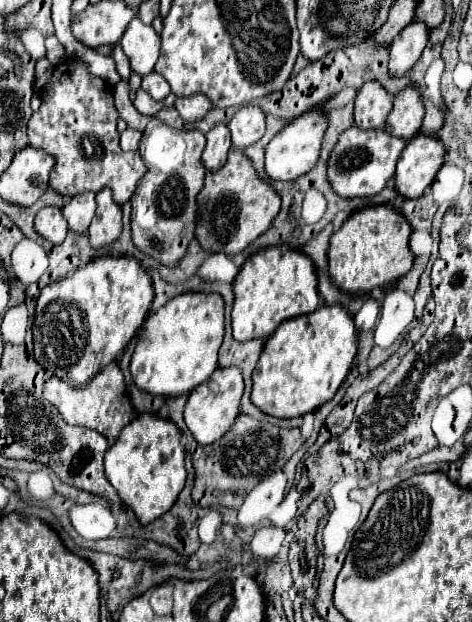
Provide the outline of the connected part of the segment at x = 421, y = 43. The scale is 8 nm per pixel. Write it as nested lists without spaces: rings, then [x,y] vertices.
[[[411,22],[407,28],[399,32],[399,36],[389,46],[389,74],[391,76],[403,76],[407,74],[413,64],[421,58],[421,52],[425,50],[429,42],[429,30],[423,26],[423,22]]]

